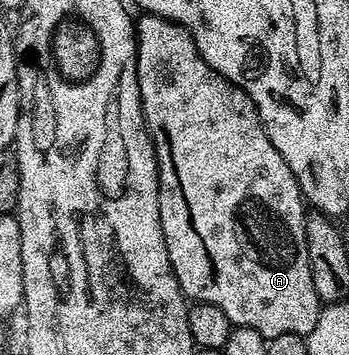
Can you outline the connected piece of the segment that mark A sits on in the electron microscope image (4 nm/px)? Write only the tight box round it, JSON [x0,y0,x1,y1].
[136,20,322,339]

